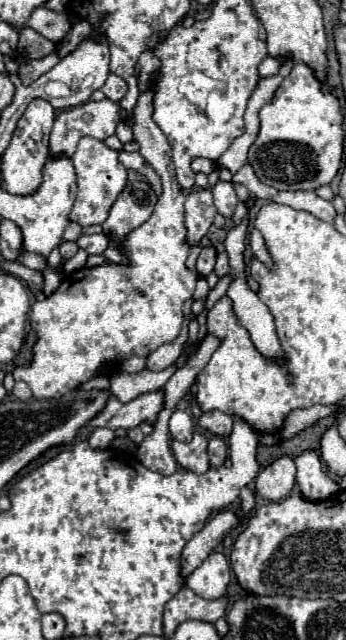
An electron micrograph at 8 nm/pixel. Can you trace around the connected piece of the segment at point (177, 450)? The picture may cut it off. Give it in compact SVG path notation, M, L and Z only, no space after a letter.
M196 432L190 442L174 440L172 442L172 454L184 470L192 470L192 472L202 474L210 468L208 454L206 454L206 444L208 444L208 438L200 432Z

